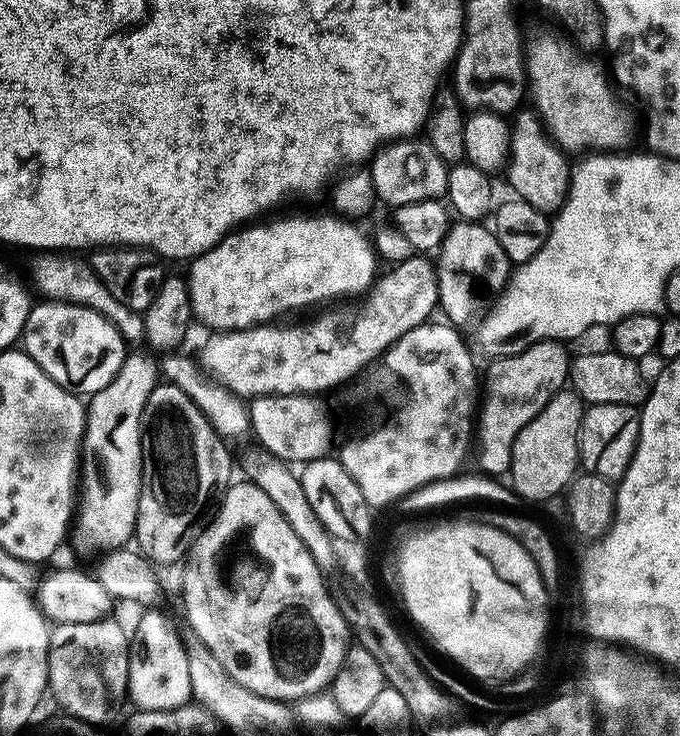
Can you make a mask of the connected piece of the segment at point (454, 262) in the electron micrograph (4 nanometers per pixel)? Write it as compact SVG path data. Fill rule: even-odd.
M456 222L438 249L442 265L439 311L445 312L447 323L457 330L475 329L488 317L497 300L508 287L514 265L498 242L495 231L484 229L480 222Z

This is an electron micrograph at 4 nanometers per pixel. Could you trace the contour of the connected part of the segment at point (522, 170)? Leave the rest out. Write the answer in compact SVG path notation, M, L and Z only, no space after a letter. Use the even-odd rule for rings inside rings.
M535 111L515 113L510 124L510 151L506 157L508 184L521 200L530 202L539 212L555 213L568 196L570 183L570 160L559 144L548 134ZM568 160L569 164L568 164Z

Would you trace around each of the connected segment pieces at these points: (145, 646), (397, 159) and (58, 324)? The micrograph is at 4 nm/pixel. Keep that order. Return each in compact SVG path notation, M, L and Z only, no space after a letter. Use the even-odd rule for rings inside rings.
M149 607L142 614L142 622L138 622L138 630L134 640L140 643L140 652L133 651L128 658L128 696L136 703L137 709L145 712L158 710L174 710L178 706L192 700L192 687L190 686L190 669L186 667L185 637L180 637L178 629L172 625L172 620L164 612L159 612L159 607Z
M401 138L389 142L370 160L372 185L377 197L392 204L393 209L423 200L440 200L448 190L448 170L449 165L424 138Z
M66 300L43 303L37 303L26 318L23 351L50 379L58 382L58 386L91 398L118 374L126 355L126 342L101 312L84 304L71 304Z

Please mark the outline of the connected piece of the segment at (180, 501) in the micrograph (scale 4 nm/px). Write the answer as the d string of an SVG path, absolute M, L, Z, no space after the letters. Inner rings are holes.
M167 382L157 383L140 415L142 486L134 533L139 551L149 561L157 565L174 563L180 539L199 518L212 491L223 489L233 479L232 460L224 444L200 407L183 390Z

